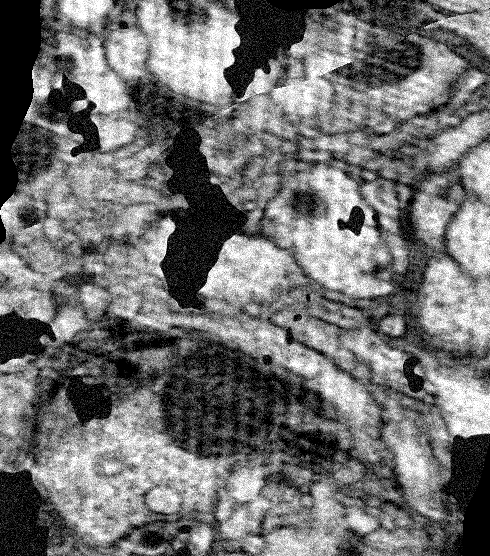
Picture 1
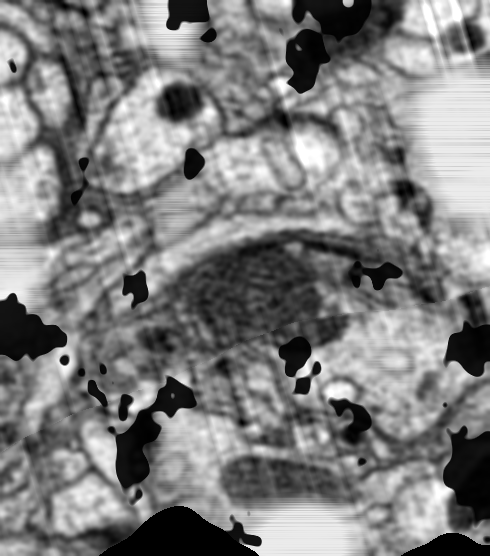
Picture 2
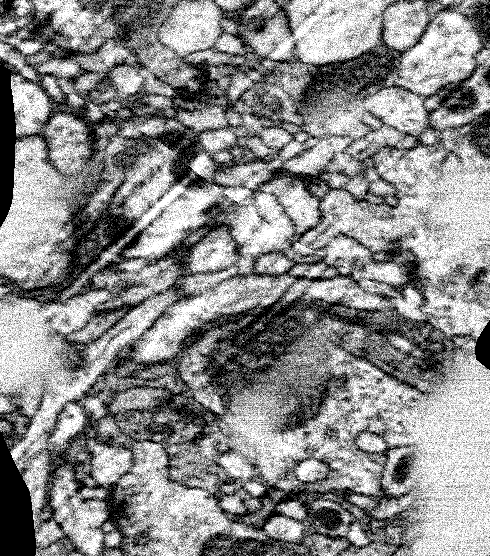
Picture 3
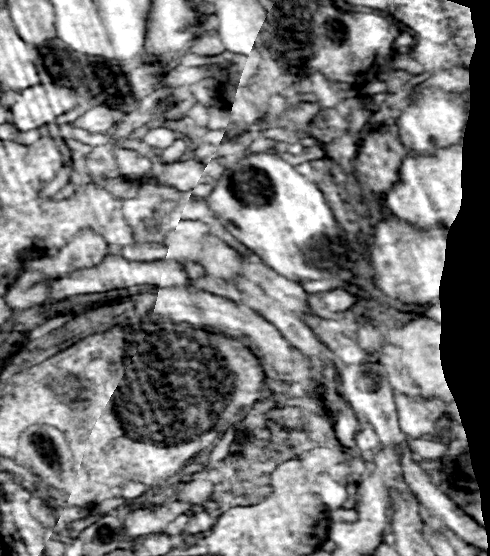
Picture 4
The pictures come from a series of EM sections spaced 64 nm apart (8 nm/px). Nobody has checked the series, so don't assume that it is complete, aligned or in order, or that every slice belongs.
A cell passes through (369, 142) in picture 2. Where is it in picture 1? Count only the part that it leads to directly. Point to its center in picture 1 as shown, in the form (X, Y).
(114, 256)

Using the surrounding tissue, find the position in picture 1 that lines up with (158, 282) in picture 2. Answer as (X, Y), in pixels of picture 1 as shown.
(319, 385)

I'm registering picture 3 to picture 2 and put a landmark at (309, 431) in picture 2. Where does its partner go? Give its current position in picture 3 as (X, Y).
(281, 510)

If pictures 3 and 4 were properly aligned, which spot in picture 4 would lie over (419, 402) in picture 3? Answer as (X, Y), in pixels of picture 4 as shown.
(34, 383)

